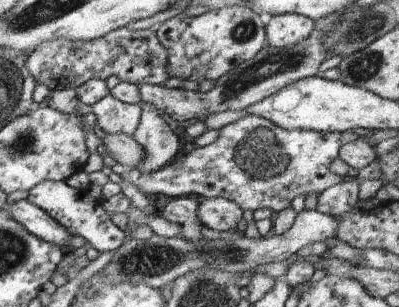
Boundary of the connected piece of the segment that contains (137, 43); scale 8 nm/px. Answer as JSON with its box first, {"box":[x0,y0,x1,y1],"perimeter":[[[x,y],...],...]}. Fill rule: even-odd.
{"box":[26,27,171,91],"perimeter":[[[121,27],[90,41],[53,39],[51,42],[40,44],[28,56],[26,66],[37,84],[46,84],[51,91],[76,89],[89,79],[106,81],[109,76],[117,76],[120,81],[136,85],[150,82],[160,87],[171,78],[167,70],[166,48],[160,43],[153,27],[143,30]]]}

